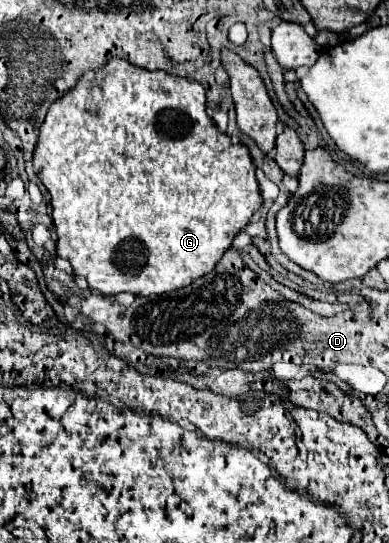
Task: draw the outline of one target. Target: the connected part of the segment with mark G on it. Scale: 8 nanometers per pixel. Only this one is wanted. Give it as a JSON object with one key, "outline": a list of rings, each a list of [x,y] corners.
{"outline":[[[111,59],[99,71],[87,71],[63,99],[51,105],[45,117],[45,123],[41,125],[41,135],[35,149],[33,167],[41,183],[51,193],[53,225],[59,235],[57,255],[71,261],[75,277],[85,277],[91,289],[99,293],[107,293],[107,295],[117,295],[121,291],[129,291],[135,295],[155,295],[155,293],[167,293],[167,291],[191,285],[191,281],[215,269],[215,265],[219,263],[219,257],[223,257],[223,253],[231,247],[237,233],[249,223],[253,213],[263,203],[259,195],[259,183],[255,179],[255,165],[251,161],[249,149],[243,143],[235,145],[229,135],[221,133],[217,125],[213,125],[213,119],[205,111],[203,85],[197,83],[195,79],[181,79],[163,71],[147,71],[123,59]]]}

